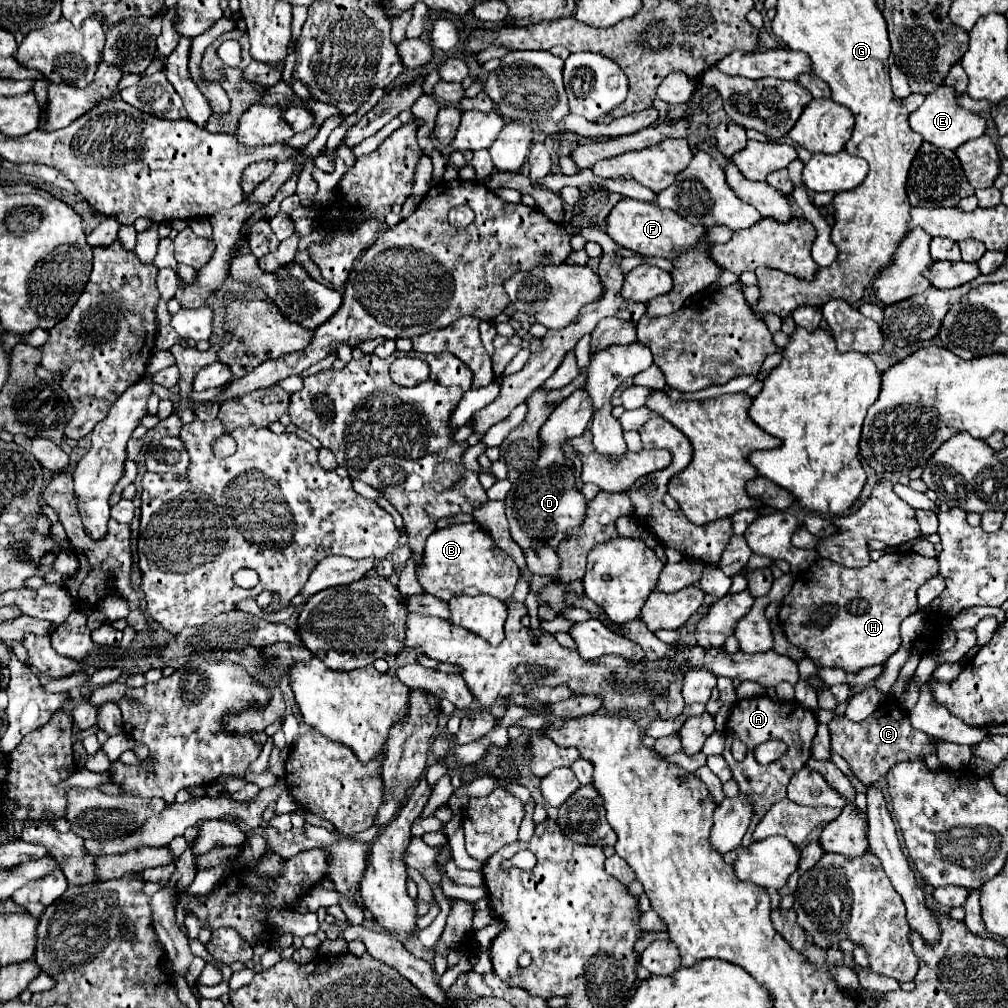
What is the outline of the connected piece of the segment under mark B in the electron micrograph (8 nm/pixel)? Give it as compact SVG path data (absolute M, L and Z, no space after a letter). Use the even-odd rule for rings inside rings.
M475 522L453 524L443 530L435 530L425 544L423 568L417 572L423 590L449 602L453 596L477 596L489 594L497 600L507 602L513 596L519 568L513 558L503 552L493 538Z

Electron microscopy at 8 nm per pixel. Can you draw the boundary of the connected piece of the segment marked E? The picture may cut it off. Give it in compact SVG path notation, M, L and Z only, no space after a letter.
M939 86L935 92L925 96L923 106L919 106L911 116L909 116L909 126L919 132L927 142L935 144L937 148L949 148L957 150L961 144L967 140L979 138L985 134L985 120L977 114L967 112L957 104L957 94L951 86Z

